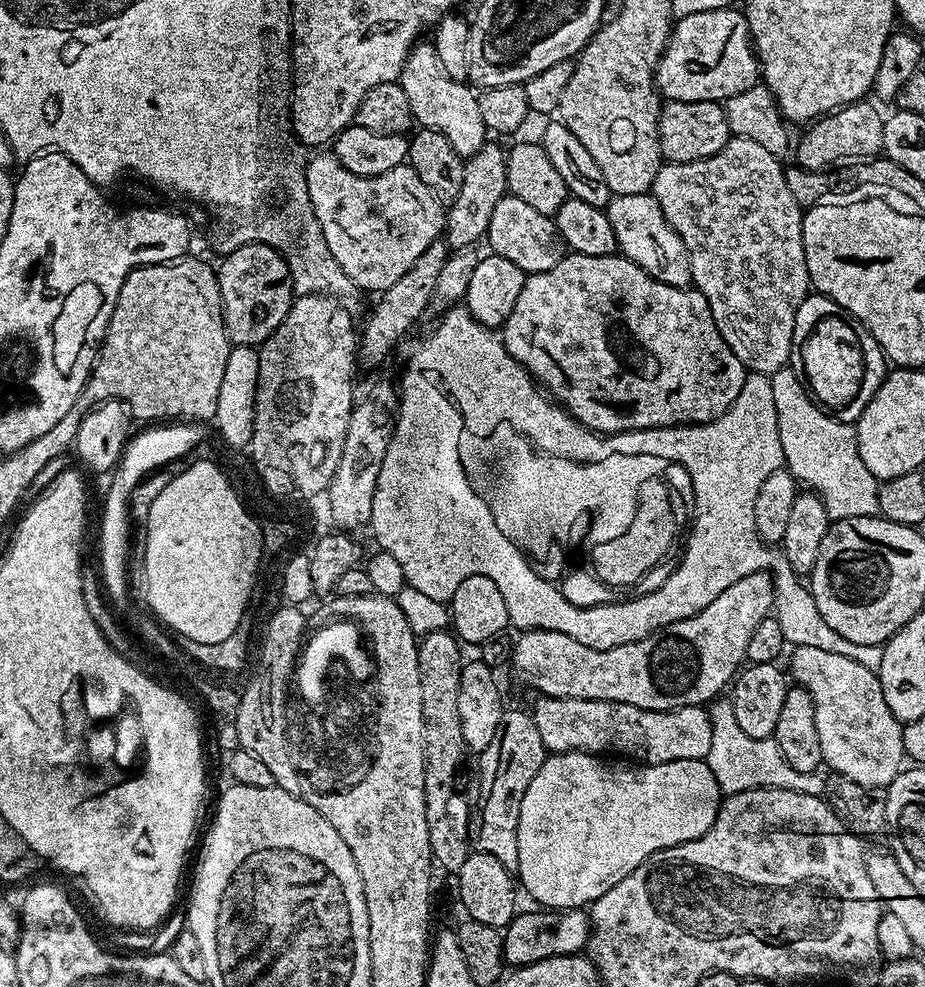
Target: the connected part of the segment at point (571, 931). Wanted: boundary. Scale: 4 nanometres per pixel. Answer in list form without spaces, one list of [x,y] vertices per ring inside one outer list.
[[[579,908],[536,911],[540,912],[513,915],[507,928],[503,929],[504,958],[513,969],[525,968],[527,964],[555,956],[574,956],[587,945],[590,918],[585,911]]]

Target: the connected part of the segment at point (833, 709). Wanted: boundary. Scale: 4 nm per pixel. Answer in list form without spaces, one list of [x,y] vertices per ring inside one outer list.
[[[796,646],[793,649],[790,676],[799,687],[807,690],[812,699],[814,726],[818,728],[818,746],[822,746],[823,763],[864,787],[887,789],[890,781],[902,771],[906,757],[901,740],[902,724],[890,714],[890,706],[886,706],[879,675],[842,654],[830,654],[830,650],[818,650],[815,646]]]

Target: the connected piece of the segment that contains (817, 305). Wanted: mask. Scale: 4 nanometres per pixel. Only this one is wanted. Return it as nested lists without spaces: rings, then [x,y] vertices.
[[[819,294],[809,295],[808,299],[802,302],[802,306],[798,306],[798,314],[794,318],[790,367],[803,381],[812,400],[833,420],[836,422],[859,420],[870,398],[874,398],[874,394],[880,389],[880,383],[885,378],[884,364],[886,365],[886,357],[878,346],[878,342],[845,308],[835,304],[827,296]]]

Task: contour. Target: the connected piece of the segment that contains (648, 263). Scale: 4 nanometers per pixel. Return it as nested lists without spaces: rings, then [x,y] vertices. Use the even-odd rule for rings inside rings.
[[[648,192],[642,194],[613,195],[606,209],[606,224],[610,236],[616,239],[619,251],[630,262],[634,262],[646,274],[658,282],[675,288],[686,288],[692,284],[690,254],[678,238],[678,234],[666,222],[655,196]]]

